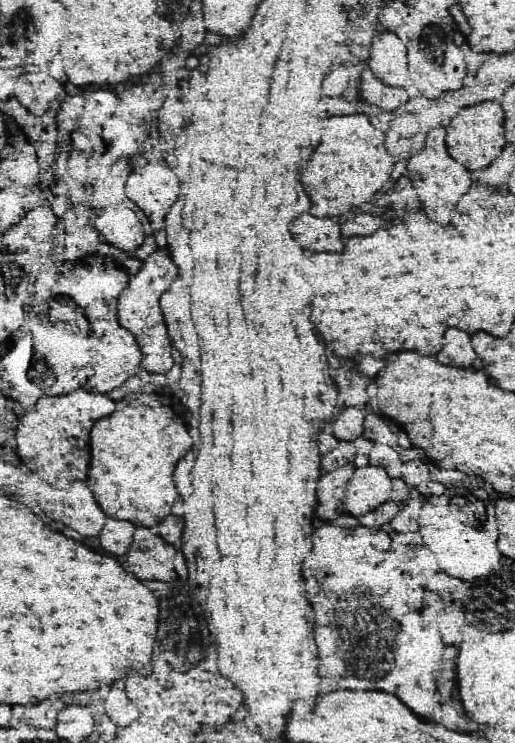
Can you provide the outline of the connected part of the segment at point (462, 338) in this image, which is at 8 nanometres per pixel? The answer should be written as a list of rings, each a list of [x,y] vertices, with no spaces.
[[[461,329],[445,331],[445,345],[437,353],[437,361],[451,367],[469,367],[475,361],[475,351],[471,345],[471,335]]]

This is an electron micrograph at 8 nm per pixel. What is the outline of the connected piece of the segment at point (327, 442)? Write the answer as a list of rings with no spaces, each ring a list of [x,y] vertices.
[[[319,433],[317,437],[317,449],[319,449],[319,455],[327,455],[331,453],[335,447],[339,445],[339,439],[335,435],[329,435],[329,433]]]

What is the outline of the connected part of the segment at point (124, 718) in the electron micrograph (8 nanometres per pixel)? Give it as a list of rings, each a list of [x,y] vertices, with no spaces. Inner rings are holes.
[[[111,687],[103,701],[105,701],[105,711],[107,711],[109,719],[117,727],[125,727],[125,725],[133,723],[139,717],[137,707],[133,705],[133,701],[127,697],[127,693],[123,689]]]

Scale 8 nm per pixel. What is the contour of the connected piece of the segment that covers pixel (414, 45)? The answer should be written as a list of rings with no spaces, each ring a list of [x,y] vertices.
[[[389,1],[383,5],[381,25],[405,43],[409,53],[409,75],[423,97],[441,97],[445,91],[461,87],[467,63],[459,43],[455,41],[455,29],[449,29],[441,19],[417,11],[415,7],[407,7],[401,1]]]

